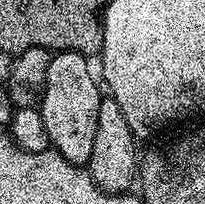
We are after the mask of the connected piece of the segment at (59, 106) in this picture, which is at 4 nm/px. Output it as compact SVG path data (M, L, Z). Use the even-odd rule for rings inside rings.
M76 51L54 52L41 86L41 110L51 147L65 157L65 161L80 165L86 165L93 157L93 140L97 138L97 109L101 98L96 72L94 75L87 63L90 63L88 56Z

